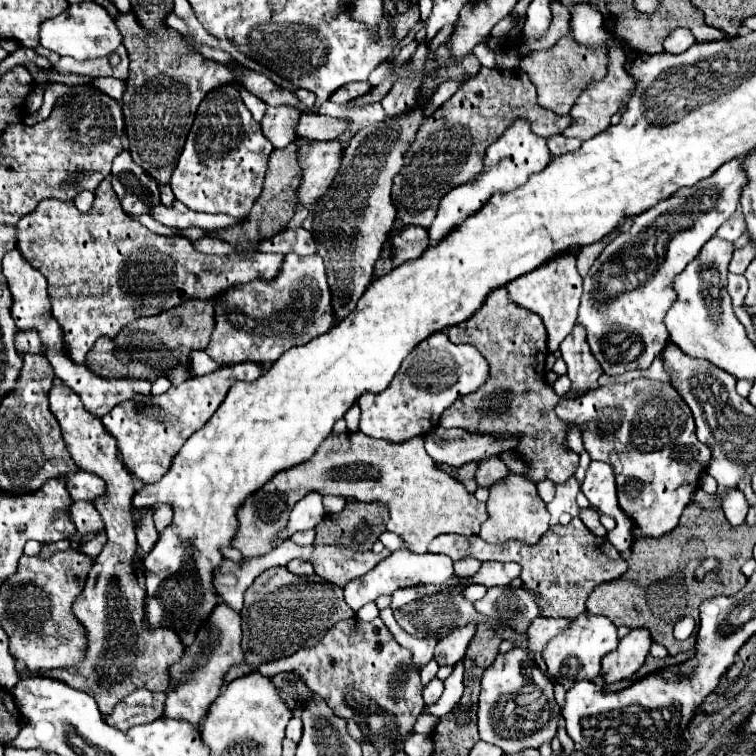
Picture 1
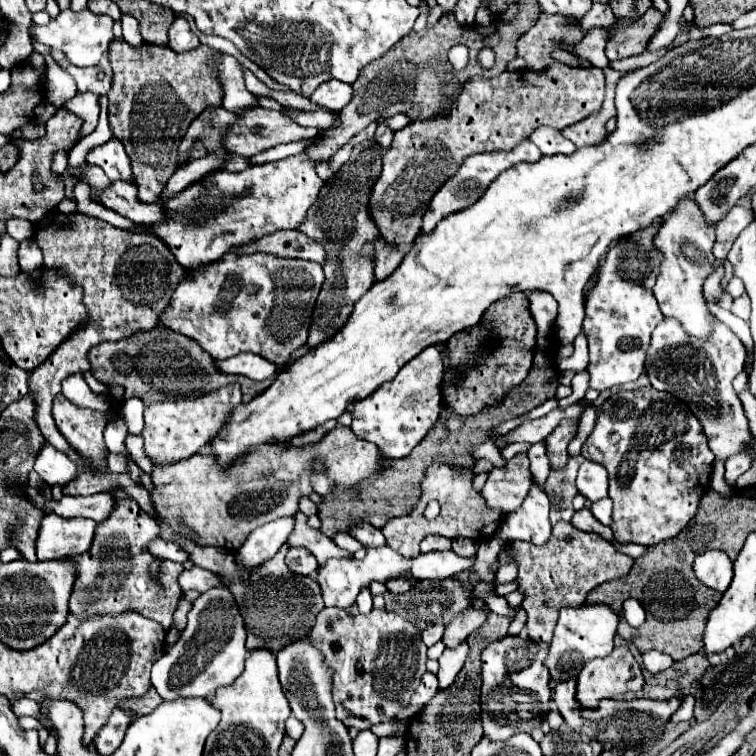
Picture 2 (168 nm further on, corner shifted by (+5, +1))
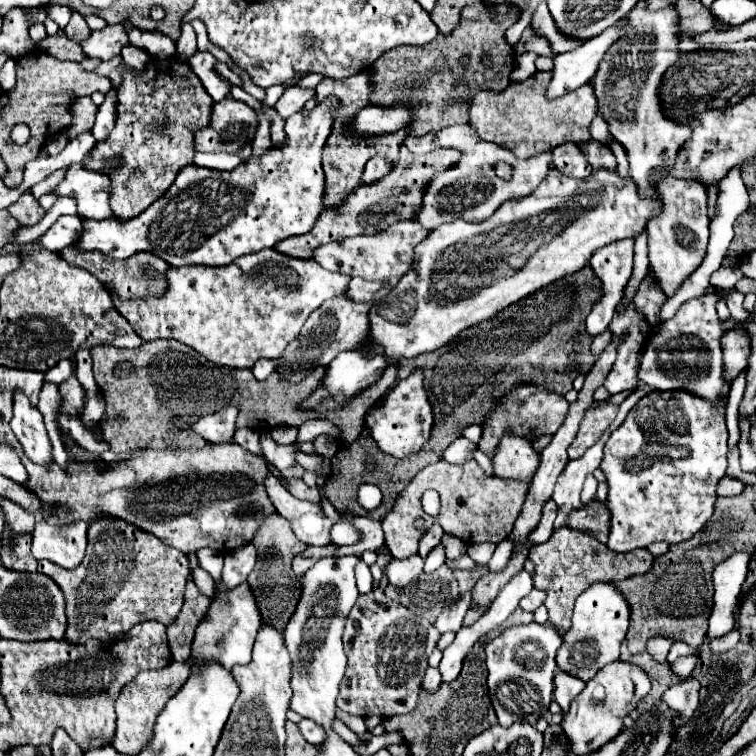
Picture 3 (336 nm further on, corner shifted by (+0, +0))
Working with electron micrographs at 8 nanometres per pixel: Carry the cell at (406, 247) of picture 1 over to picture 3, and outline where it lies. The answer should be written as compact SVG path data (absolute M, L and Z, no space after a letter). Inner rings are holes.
M353 277L347 293L353 301L371 301L383 285L387 285L387 281L365 281L365 279Z

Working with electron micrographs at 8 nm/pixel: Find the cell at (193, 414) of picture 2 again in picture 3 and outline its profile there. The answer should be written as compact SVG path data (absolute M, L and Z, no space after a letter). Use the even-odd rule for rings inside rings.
M229 405L223 407L219 411L215 411L213 415L205 415L201 417L197 423L185 423L181 419L173 419L171 425L181 429L181 431L189 431L189 433L197 433L207 441L213 443L227 443L233 439L235 433L235 421L237 421L237 407Z

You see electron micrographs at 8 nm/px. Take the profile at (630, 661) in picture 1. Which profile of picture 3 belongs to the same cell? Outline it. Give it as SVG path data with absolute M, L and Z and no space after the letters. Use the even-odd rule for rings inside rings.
M615 661L597 671L593 679L587 681L585 689L573 699L569 713L563 717L565 735L571 739L571 755L585 755L597 751L623 729L623 717L637 707L637 703L649 693L651 681L647 673L627 661Z

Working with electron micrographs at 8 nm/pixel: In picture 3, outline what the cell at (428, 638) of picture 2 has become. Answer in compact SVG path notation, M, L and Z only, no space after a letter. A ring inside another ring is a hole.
M465 593L463 597L459 597L453 605L445 607L443 613L437 617L435 621L435 627L439 633L447 633L447 631L453 631L457 633L463 625L463 617L469 609L469 603L471 603L471 593Z

